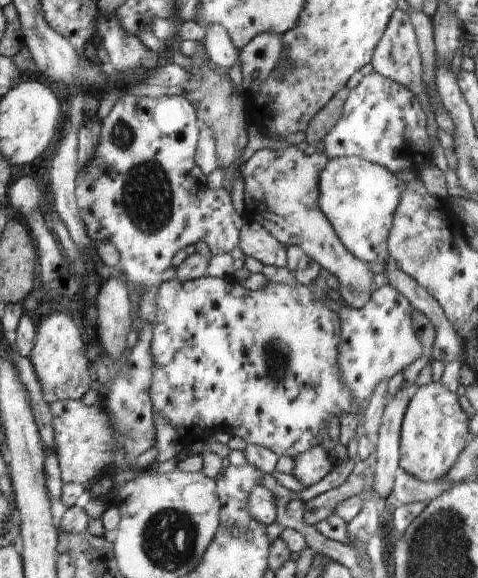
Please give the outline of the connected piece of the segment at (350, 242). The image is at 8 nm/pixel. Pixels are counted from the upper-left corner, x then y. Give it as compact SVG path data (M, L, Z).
M358 156L328 159L325 168L319 175L319 208L335 229L335 234L343 246L355 258L364 263L379 262L379 264L385 264L386 260L390 258L388 251L388 236L392 228L390 216L396 211L406 184L397 180L397 177L385 167Z

